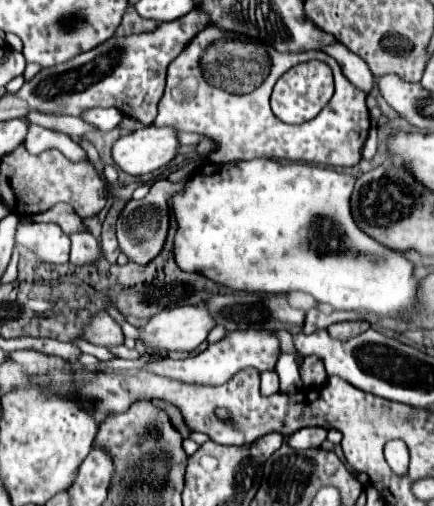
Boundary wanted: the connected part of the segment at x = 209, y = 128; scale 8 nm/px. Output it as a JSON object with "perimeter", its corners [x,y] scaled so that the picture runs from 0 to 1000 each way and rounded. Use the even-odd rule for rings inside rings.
{"perimeter":[[[475,53],[392,125],[382,180],[373,200],[364,204],[364,231],[355,239],[359,251],[396,251],[406,259],[461,263],[488,275],[498,283],[498,294],[484,302],[484,318],[493,322],[521,322],[548,314],[571,318],[585,310],[613,310],[631,318],[700,318],[700,322],[765,326],[765,330],[816,330],[829,322],[834,291],[843,283],[848,255],[853,255],[853,223],[839,204],[843,188],[816,176],[816,168],[793,152],[774,117],[756,113],[742,101],[714,101],[691,109],[618,101],[627,132],[618,152],[604,160],[604,168],[594,168],[585,180],[567,188],[539,188],[479,168],[461,136],[461,121],[475,97],[512,73],[521,73],[521,65],[512,65],[507,57]],[[714,117],[737,117],[760,128],[770,144],[770,188],[756,200],[751,215],[742,215],[724,235],[696,247],[664,247],[627,223],[622,184],[650,144],[659,144],[682,125],[714,121]]]}

